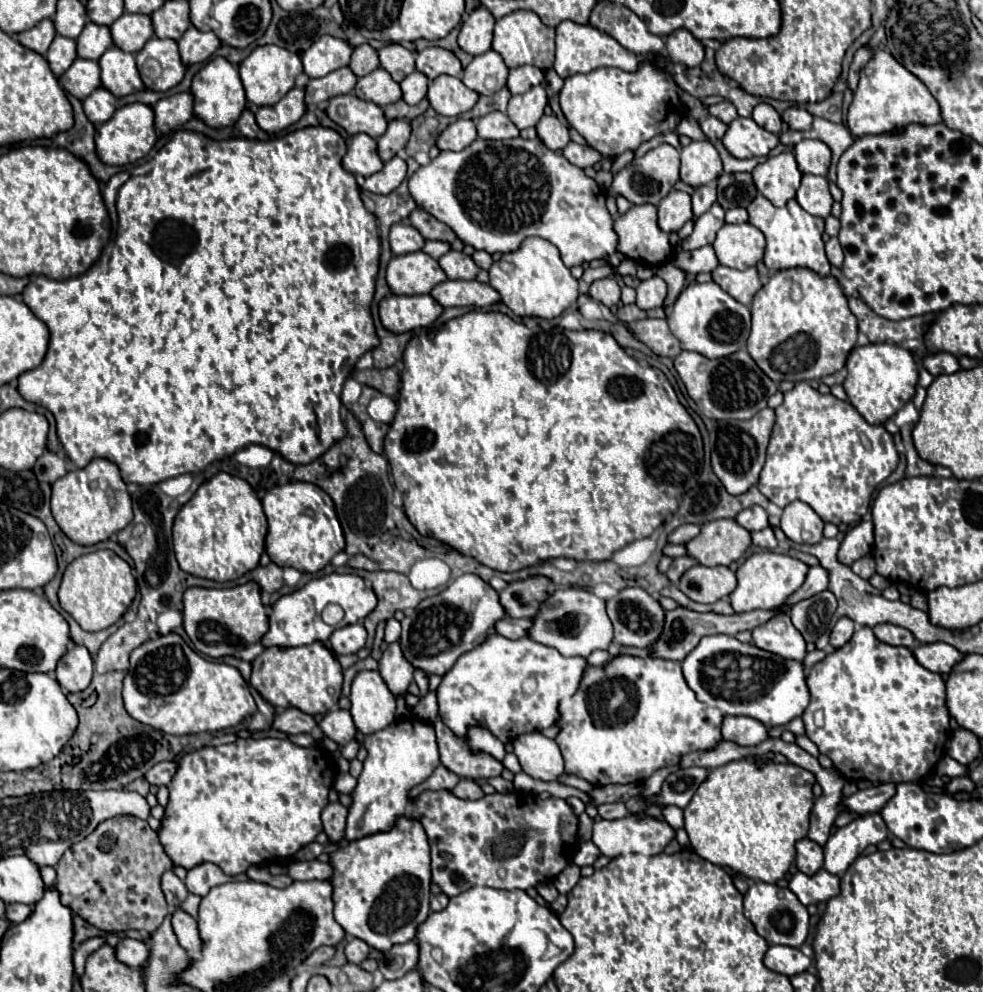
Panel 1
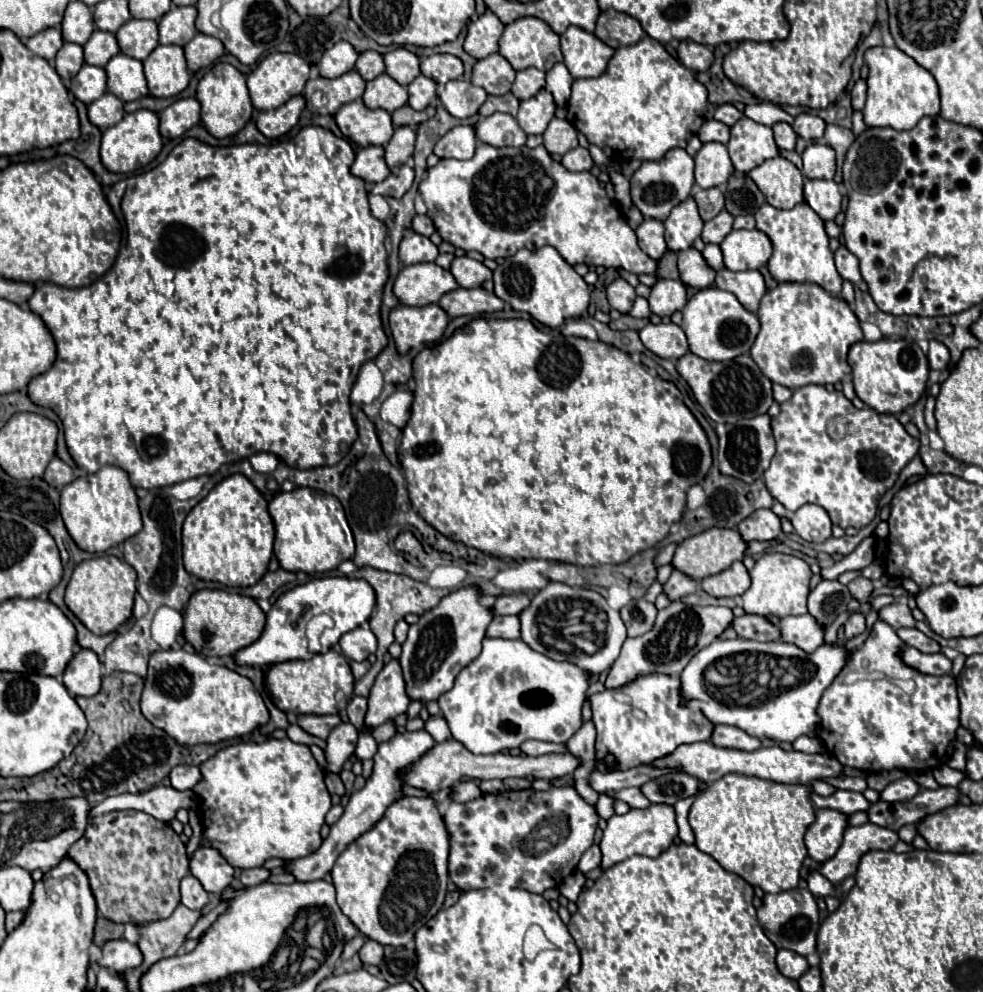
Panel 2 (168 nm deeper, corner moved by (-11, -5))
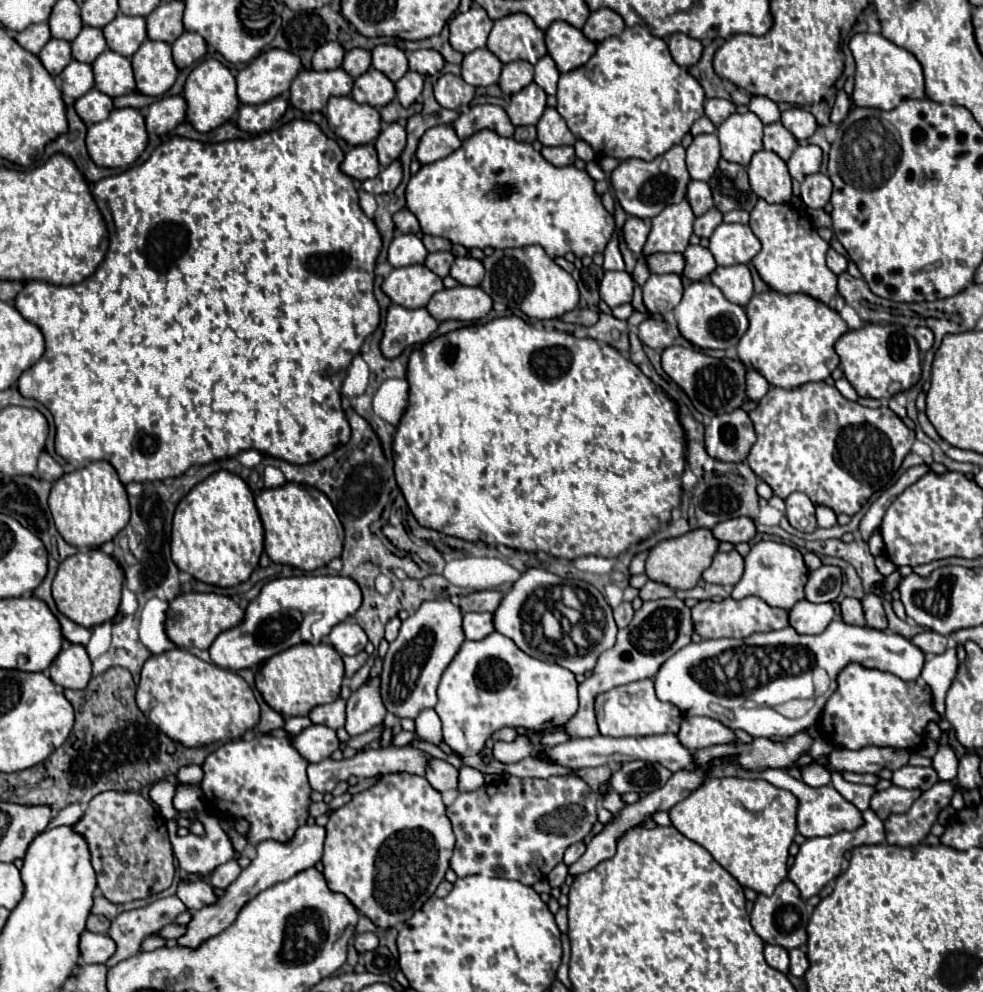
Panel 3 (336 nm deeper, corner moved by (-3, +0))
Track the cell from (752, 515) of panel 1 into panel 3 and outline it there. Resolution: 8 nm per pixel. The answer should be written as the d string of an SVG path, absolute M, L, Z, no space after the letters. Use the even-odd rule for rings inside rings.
M736 517L736 519L728 519L728 521L722 521L718 523L714 529L712 529L714 537L718 541L730 541L734 545L738 543L748 543L756 537L756 523L754 519L748 519L748 517Z

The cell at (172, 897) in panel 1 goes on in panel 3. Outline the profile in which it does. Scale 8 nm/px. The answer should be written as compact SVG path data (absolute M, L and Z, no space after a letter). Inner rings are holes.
M180 873L180 883L176 895L188 909L202 909L206 905L212 905L216 901L216 895L212 887L206 881L188 881L184 873Z

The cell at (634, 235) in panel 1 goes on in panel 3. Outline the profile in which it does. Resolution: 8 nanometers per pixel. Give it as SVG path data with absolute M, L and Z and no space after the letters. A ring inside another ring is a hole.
M630 217L630 219L624 223L624 239L626 239L628 249L630 249L634 255L640 255L640 253L642 253L648 235L650 235L650 227L648 227L648 223L646 223L644 219Z

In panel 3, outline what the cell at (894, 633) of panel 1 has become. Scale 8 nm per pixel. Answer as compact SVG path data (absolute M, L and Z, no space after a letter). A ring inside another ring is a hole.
M922 631L912 637L912 643L920 647L924 653L944 653L946 651L946 637L934 631Z

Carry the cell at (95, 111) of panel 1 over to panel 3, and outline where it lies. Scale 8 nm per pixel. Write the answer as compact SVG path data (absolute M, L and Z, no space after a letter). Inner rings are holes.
M90 89L86 95L82 95L76 101L74 107L76 107L76 113L80 115L80 119L86 125L104 121L110 115L110 111L114 109L112 99L108 95L104 95L102 91L98 91L98 89Z

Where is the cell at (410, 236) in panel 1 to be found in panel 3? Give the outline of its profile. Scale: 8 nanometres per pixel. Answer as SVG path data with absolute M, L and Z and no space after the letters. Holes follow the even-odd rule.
M398 233L390 247L388 247L388 263L392 267L404 267L404 265L416 265L424 263L428 251L424 243L416 235L404 235Z

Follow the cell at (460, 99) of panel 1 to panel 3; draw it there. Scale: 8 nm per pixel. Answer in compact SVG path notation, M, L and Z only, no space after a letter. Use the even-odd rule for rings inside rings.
M446 73L434 85L434 97L446 109L462 109L472 101L474 87L464 83L462 77Z

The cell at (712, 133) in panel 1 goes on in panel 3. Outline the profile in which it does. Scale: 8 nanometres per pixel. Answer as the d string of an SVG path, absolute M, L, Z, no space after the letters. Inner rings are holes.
M704 115L704 117L700 117L694 125L692 125L692 129L690 129L690 133L692 135L700 135L700 133L714 133L716 131L716 125Z

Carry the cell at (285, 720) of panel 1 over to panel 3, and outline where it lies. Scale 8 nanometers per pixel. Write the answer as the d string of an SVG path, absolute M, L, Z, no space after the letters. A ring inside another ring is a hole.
M336 699L334 703L314 707L308 717L316 725L326 723L332 729L340 729L340 727L344 727L344 707L346 707L346 701L344 699Z

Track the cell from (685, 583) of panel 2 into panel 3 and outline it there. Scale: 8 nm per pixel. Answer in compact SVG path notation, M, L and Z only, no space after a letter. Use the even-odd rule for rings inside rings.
M648 581L642 589L640 589L640 597L644 601L648 599L662 599L662 597L674 597L674 589L664 585L664 583L656 583L656 581Z

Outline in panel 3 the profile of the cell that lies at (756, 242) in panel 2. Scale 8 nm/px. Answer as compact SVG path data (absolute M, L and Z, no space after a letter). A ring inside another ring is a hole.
M722 223L710 237L708 247L718 265L750 263L760 251L760 241L748 225Z

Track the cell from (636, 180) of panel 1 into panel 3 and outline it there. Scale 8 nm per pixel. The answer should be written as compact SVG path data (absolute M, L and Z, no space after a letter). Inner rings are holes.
M674 145L670 151L656 157L654 161L626 159L610 175L612 191L618 197L624 211L628 215L634 215L640 219L652 219L666 205L680 203L686 197L686 185L688 183L690 183L690 175L686 169L686 151L682 145Z

